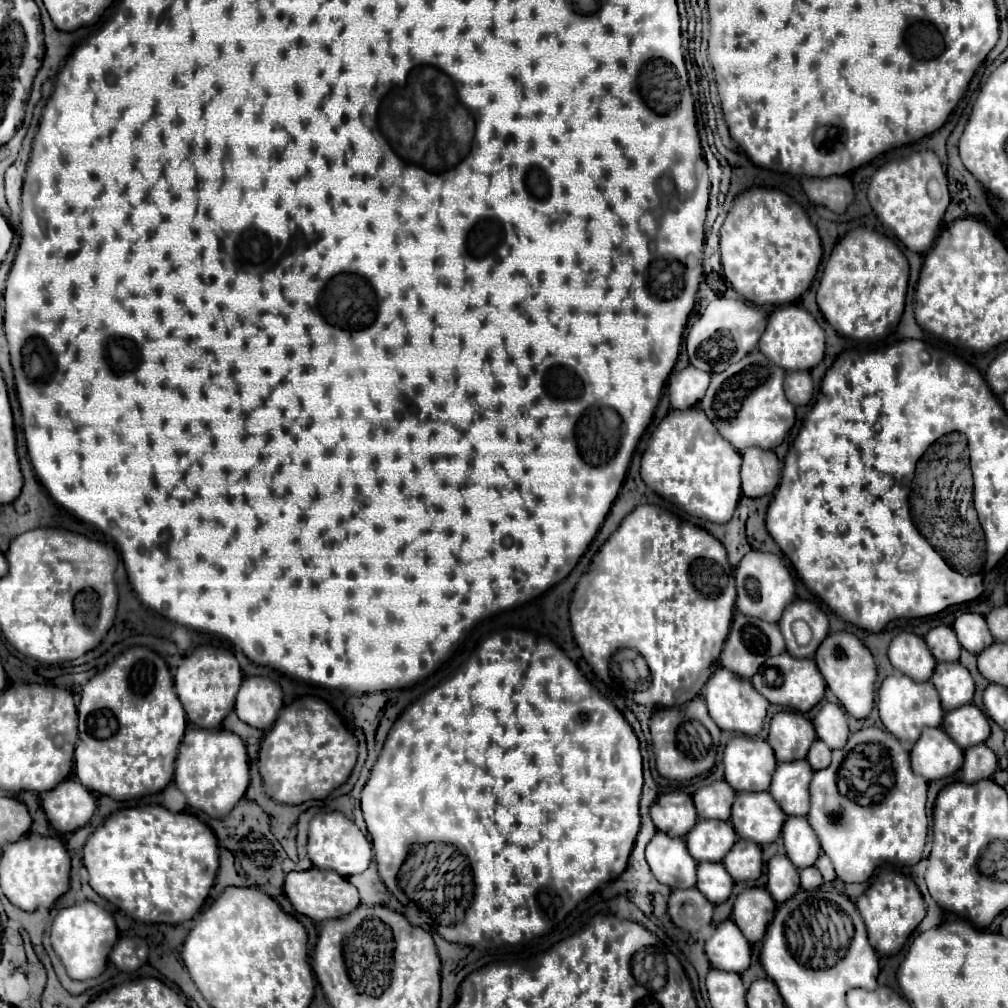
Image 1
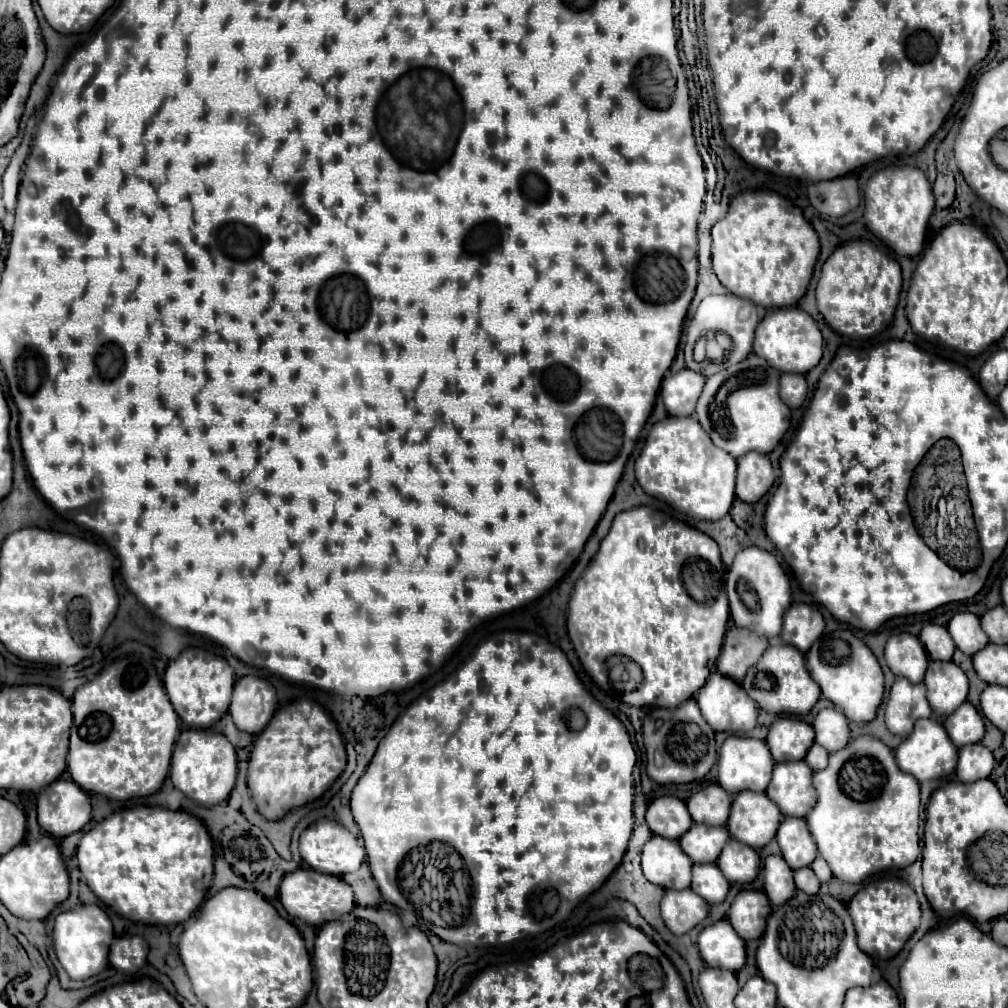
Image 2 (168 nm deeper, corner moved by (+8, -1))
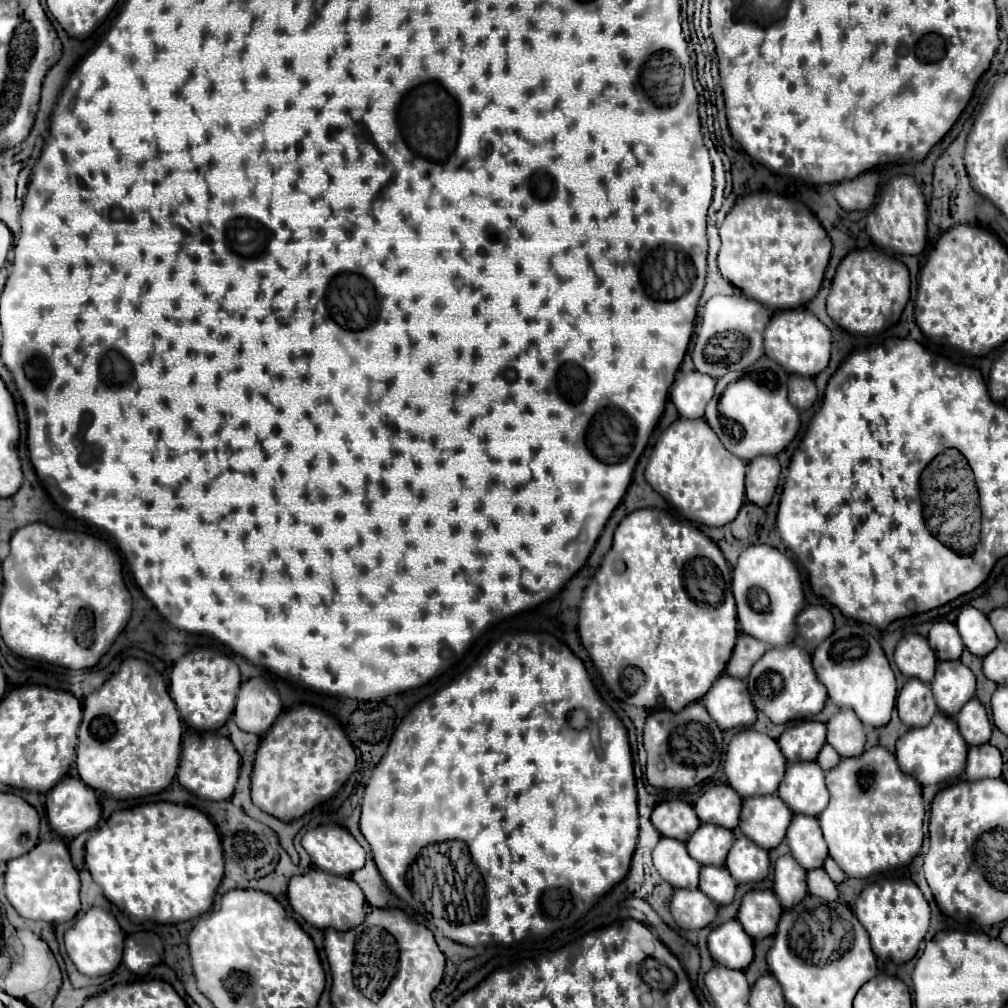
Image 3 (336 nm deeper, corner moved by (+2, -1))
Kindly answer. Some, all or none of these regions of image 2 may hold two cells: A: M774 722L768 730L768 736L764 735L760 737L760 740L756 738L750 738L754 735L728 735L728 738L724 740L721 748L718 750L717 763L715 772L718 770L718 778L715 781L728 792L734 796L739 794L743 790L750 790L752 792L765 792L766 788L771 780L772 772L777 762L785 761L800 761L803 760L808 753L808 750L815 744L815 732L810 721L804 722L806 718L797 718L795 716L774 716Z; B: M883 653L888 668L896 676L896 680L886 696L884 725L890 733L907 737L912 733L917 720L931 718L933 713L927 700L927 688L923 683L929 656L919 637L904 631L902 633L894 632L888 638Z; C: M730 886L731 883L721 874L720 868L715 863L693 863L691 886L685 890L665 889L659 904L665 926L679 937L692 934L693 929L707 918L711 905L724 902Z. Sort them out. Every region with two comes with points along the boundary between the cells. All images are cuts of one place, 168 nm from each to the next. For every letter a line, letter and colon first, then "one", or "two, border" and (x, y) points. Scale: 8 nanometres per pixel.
A: two, border (763, 736), (769, 753), (775, 762)
B: two, border (896, 677), (902, 676), (912, 682), (922, 683)
C: two, border (689, 886), (699, 895), (710, 905)

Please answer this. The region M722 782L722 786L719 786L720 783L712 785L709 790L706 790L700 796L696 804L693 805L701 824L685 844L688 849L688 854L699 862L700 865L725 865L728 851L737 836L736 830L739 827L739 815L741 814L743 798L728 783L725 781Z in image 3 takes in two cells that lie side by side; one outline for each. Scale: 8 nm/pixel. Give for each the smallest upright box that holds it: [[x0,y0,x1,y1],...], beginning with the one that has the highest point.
[[693,782,743,832],[686,823,736,866]]

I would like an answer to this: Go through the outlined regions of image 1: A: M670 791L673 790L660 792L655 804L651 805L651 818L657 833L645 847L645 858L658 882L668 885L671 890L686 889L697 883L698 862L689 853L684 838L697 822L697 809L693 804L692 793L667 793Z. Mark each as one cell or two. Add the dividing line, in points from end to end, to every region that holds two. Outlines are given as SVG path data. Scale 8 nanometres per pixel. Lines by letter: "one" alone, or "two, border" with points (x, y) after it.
A: two, border (657, 830), (661, 830), (670, 836), (683, 837)

